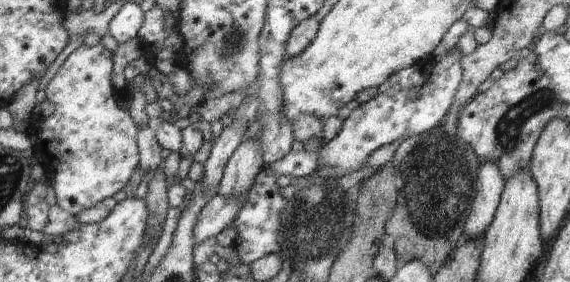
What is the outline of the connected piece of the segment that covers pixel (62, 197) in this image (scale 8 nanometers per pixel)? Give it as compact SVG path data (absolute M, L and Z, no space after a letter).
M101 42L95 47L82 45L73 51L44 89L45 101L54 108L51 117L45 119L41 134L29 135L35 144L44 142L51 157L51 169L53 169L51 184L57 196L56 205L75 217L101 204L104 200L113 198L119 191L125 190L125 185L139 167L137 127L129 113L117 106L118 91L111 84L111 75L115 66L113 54Z

